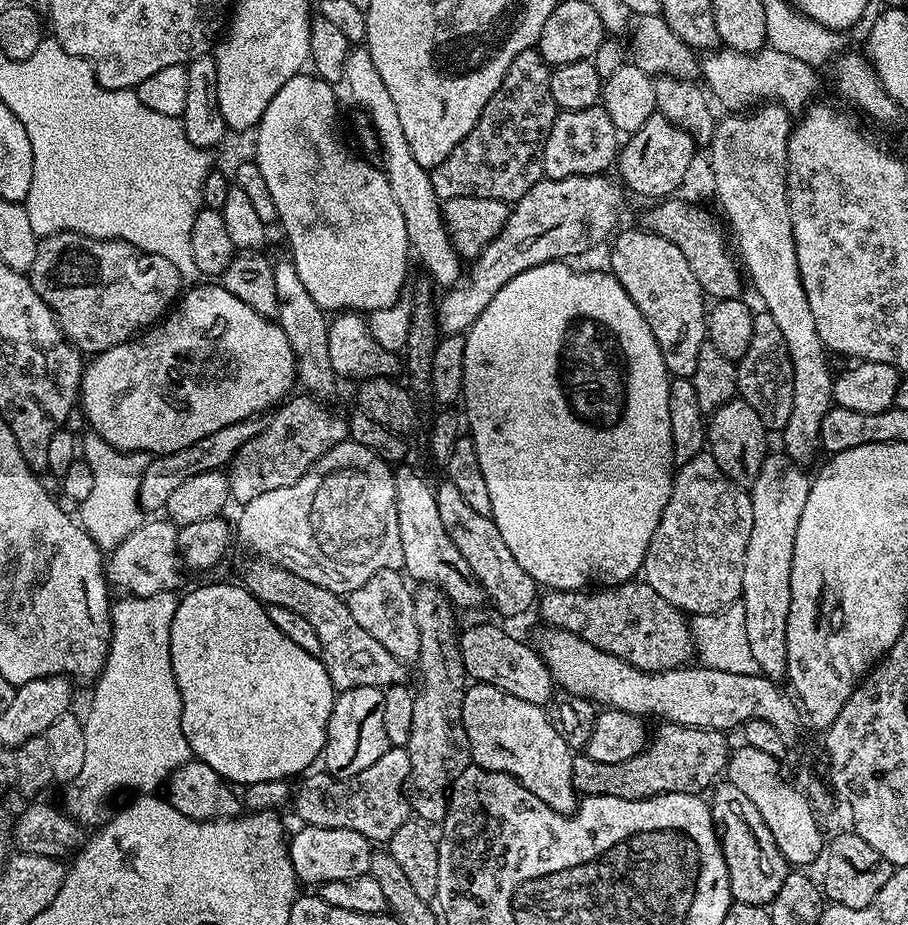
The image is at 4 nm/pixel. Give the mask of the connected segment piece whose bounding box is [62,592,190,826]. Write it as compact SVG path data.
M159 592L153 596L129 596L125 595L117 599L112 605L112 641L108 647L108 657L104 663L104 669L94 681L96 689L92 692L92 705L88 708L88 717L83 717L84 733L86 734L86 755L82 771L78 773L78 778L74 778L63 789L64 801L62 807L73 820L81 826L95 825L97 821L105 815L104 803L111 798L115 792L120 792L123 788L137 788L135 791L140 794L152 794L157 791L156 787L163 785L167 781L168 775L178 766L182 766L190 759L186 734L182 734L182 694L178 690L178 682L174 678L174 670L170 662L170 622L174 622L174 610L178 599L176 592Z

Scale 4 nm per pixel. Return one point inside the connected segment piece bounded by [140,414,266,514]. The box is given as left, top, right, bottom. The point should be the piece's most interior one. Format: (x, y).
(167, 470)

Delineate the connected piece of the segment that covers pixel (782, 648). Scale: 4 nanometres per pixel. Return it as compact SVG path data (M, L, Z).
M769 451L750 489L754 526L750 530L750 542L746 542L746 570L742 574L740 600L746 610L746 638L758 661L759 675L777 682L788 675L786 622L790 618L794 538L798 538L798 522L812 485L810 476L800 468L803 467L791 460L787 452Z

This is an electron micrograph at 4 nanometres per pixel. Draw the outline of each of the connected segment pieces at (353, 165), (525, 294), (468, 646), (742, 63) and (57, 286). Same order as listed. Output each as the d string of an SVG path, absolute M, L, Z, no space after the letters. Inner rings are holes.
M315 74L290 78L290 82L270 98L270 106L266 106L254 129L254 159L262 170L262 178L266 178L274 206L278 206L278 224L284 227L284 236L292 251L290 259L310 298L314 298L326 314L369 314L390 307L405 291L404 279L408 276L410 261L408 235L388 177L377 165L375 168L367 164L363 155L348 152L347 146L340 141L336 133L336 91L333 85Z
M553 262L534 266L518 278L510 278L494 298L490 298L490 306L482 310L482 314L472 323L464 336L466 342L466 354L464 355L464 391L462 393L462 405L468 411L468 422L466 418L466 428L470 431L470 438L478 450L478 466L482 466L482 478L486 478L486 486L490 493L490 506L492 507L491 518L498 526L498 534L502 534L506 546L510 546L510 554L518 558L518 566L530 574L530 578L536 580L537 585L543 586L548 590L558 592L574 592L577 590L587 589L589 586L611 586L614 584L625 584L626 581L633 579L643 569L646 550L650 546L650 538L654 538L654 530L658 530L658 522L662 518L662 510L666 510L666 502L670 502L670 490L672 489L672 478L674 475L674 461L672 458L672 439L670 438L670 373L662 350L650 334L650 326L646 326L646 318L642 318L642 310L634 306L630 294L622 290L619 282L607 271L604 272L579 272L573 265L568 262Z
M476 624L459 633L462 650L462 666L473 681L498 686L522 702L541 706L547 705L554 691L554 681L548 667L540 658L539 651L528 644L523 644L516 636L511 636L504 628L496 624Z
M767 46L755 54L731 52L729 48L721 47L719 50L709 51L702 60L703 83L714 100L716 95L715 103L728 108L724 110L748 110L761 102L771 102L781 104L789 113L799 113L813 103L816 72L813 65L798 62L798 58L789 58L786 54L778 54L778 50Z
M56 232L53 236L43 237L38 243L38 254L34 254L34 266L26 275L28 281L34 286L38 298L42 298L42 302L46 302L46 306L50 306L50 310L56 315L56 320L60 324L60 329L64 332L64 337L84 354L105 352L114 346L125 344L127 340L133 339L141 330L153 327L177 303L178 297L182 292L179 270L174 266L174 262L162 258L162 254L144 252L125 240L103 240L93 236L84 236L80 232Z

